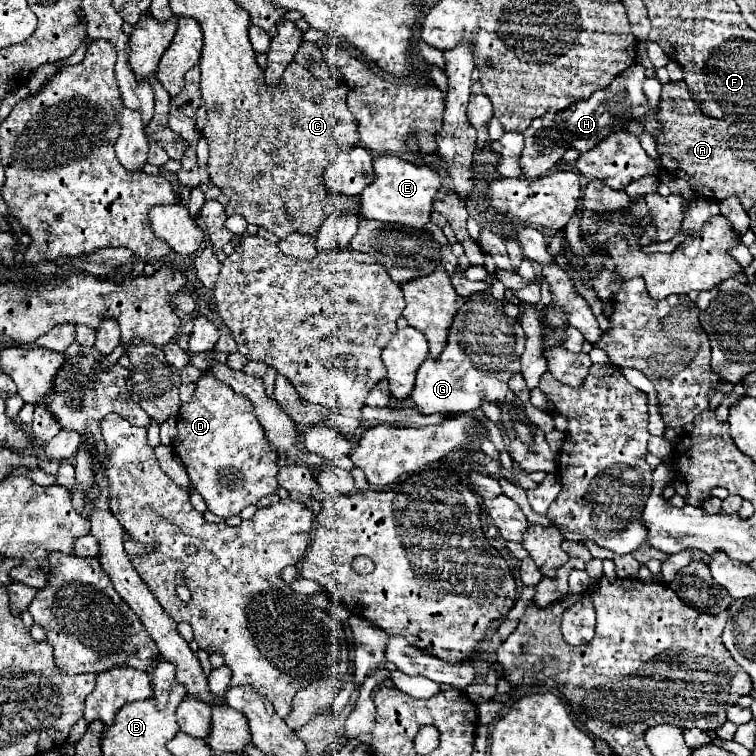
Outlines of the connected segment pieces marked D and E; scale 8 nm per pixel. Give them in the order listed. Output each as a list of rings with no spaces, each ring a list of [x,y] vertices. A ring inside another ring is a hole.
[[[208,373],[200,375],[194,381],[194,385],[196,385],[194,395],[190,397],[186,405],[180,407],[178,435],[174,437],[172,445],[174,445],[174,451],[180,455],[196,491],[208,503],[208,509],[214,515],[228,519],[232,515],[238,515],[246,505],[256,505],[262,497],[276,493],[278,489],[276,475],[280,469],[278,465],[280,455],[274,453],[274,447],[270,447],[266,433],[262,431],[262,425],[258,423],[258,417],[254,415],[254,405],[250,405],[250,399],[234,393],[228,385],[216,381]]]
[[[384,153],[374,159],[374,181],[360,195],[360,215],[364,219],[378,219],[382,223],[400,223],[424,229],[430,221],[432,201],[440,189],[440,179],[430,165],[410,163],[398,155]]]

